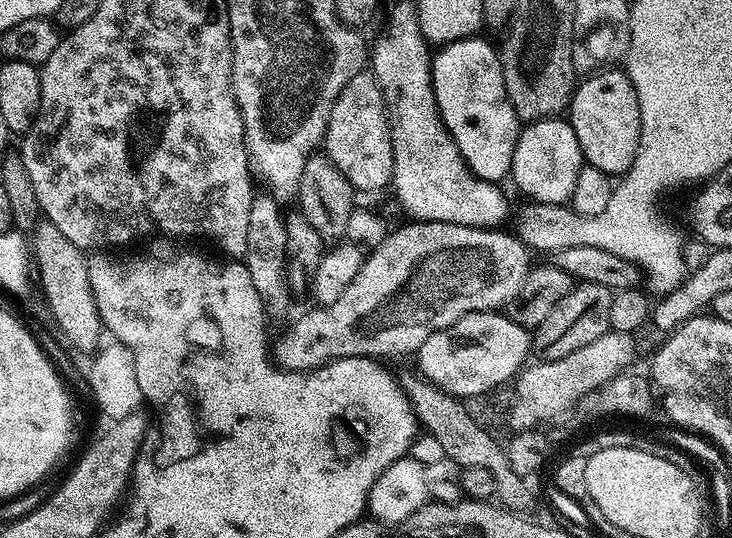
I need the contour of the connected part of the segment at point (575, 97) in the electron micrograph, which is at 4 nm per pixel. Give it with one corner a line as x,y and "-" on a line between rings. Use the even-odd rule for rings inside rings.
600,70
581,79
572,94
571,112
570,122
574,126
574,134
578,134
578,146
582,146
585,161
607,176
623,177
638,154
642,126
638,94
627,71

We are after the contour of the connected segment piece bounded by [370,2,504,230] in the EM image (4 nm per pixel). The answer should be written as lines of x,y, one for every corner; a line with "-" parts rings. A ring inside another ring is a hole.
408,2
408,4
400,4
393,10
392,17
388,20
388,29
385,30
384,37
382,37
373,48
371,45
370,52
370,71
372,75
376,77
378,86
384,91
384,102
388,105
388,126
392,129
392,157
394,158
391,187
393,189
396,188
397,202
412,215
409,217
416,222
422,220
429,220
430,222
450,222
451,224
461,224
462,226
470,226
471,228
487,228
489,230
503,225
500,224
504,220
504,192
500,189
503,187
501,187
499,183
483,180
482,178
472,175
467,164
464,163
464,159
458,150
458,146
454,142
454,138
448,132
448,127
444,125
444,120
440,117
440,111
436,105
434,90
432,89
432,56
430,55
430,45
428,41
425,40
416,21
415,3

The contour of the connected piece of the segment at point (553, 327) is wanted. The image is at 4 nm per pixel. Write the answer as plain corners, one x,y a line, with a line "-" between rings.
577,283
550,314
531,333
530,348
536,352
541,361
566,358
566,354
574,354
574,350
582,350
582,346
590,346
594,338
602,338
610,330
610,302
612,291
606,286
597,284

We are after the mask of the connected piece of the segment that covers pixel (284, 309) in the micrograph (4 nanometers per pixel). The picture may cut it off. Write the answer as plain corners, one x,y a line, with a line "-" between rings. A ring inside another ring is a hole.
260,194
253,199
250,206
250,226
246,234
246,254
242,258
250,270
250,282
254,282
256,295
264,301
264,315
280,320
288,312
290,293
286,283
286,226
280,212
281,205
267,194

